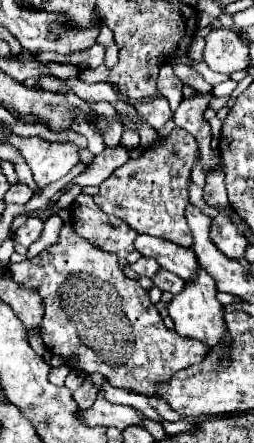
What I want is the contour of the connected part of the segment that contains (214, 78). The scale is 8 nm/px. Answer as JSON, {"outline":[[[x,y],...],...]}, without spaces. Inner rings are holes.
{"outline":[[[206,62],[194,64],[194,68],[198,68],[198,70],[200,70],[200,74],[206,78],[206,82],[210,82],[212,86],[216,86],[216,84],[220,84],[220,82],[224,82],[224,80],[228,80],[228,78],[230,78],[230,76],[226,76],[226,74],[218,74],[218,72],[212,72],[212,70],[206,66]]]}

